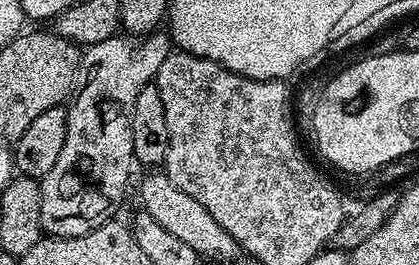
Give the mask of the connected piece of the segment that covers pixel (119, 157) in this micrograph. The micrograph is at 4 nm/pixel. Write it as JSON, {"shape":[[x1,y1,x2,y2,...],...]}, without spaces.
{"shape":[[157,29,151,35,140,37,114,37,107,41,88,44,81,51,81,64,77,70,77,81,73,85,73,94,67,100,67,141,63,141,63,150,59,152,59,158,55,160,55,166,51,173,47,173,41,180,41,229,46,236,54,235,55,237,83,237,83,233,91,233,95,229,102,227,104,223,110,222,117,211,117,206,121,203,121,198,125,195,125,186,129,183,129,170,135,167,133,157,133,142,131,141,131,121,135,113,135,97,144,87,150,86,156,80,159,73,159,65,167,61,171,53,171,39,164,30]]}

